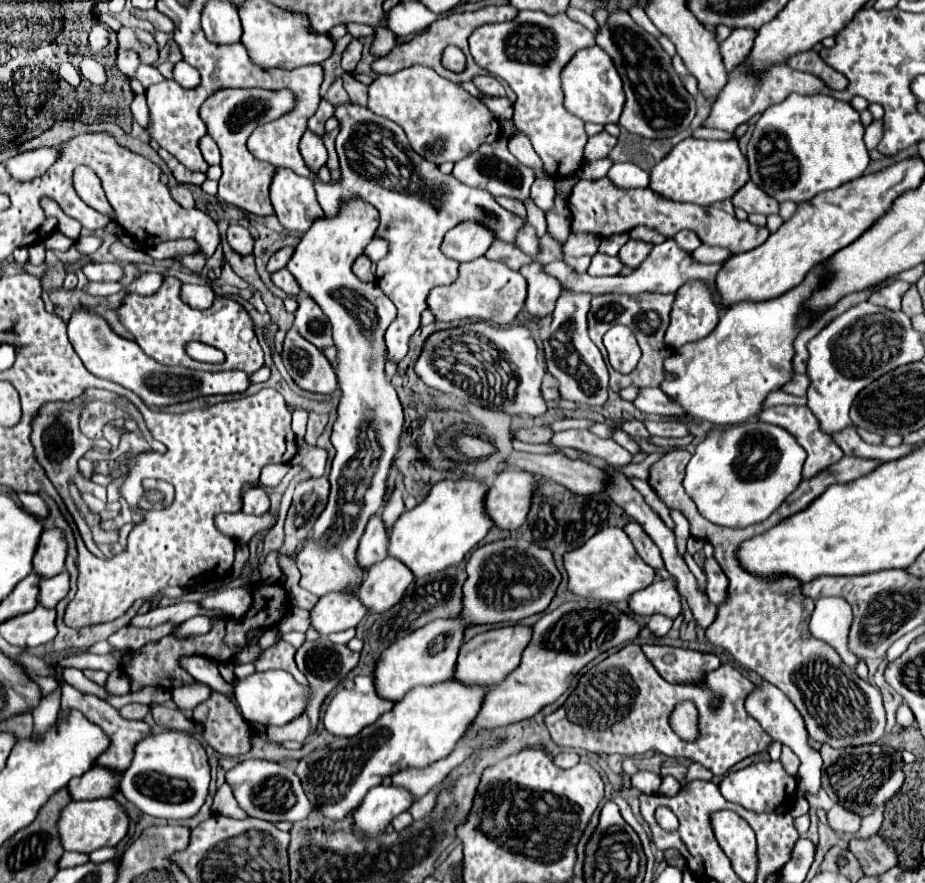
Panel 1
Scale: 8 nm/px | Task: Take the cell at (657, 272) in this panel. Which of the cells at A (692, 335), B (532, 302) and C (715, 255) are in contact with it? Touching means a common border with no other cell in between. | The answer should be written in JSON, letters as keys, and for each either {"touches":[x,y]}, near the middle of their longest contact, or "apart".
{"A":{"touches":[701,281]},"B":{"touches":[553,276]},"C":{"touches":[701,262]}}

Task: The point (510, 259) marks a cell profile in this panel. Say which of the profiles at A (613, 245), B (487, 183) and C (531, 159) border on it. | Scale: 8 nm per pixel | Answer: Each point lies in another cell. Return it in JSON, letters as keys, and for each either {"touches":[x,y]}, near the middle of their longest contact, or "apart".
{"A":"apart","B":"apart","C":"apart"}

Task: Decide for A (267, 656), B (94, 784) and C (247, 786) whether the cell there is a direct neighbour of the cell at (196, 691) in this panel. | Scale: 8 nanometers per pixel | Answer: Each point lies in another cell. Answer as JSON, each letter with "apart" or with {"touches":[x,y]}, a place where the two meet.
{"A":"apart","B":"apart","C":"apart"}

